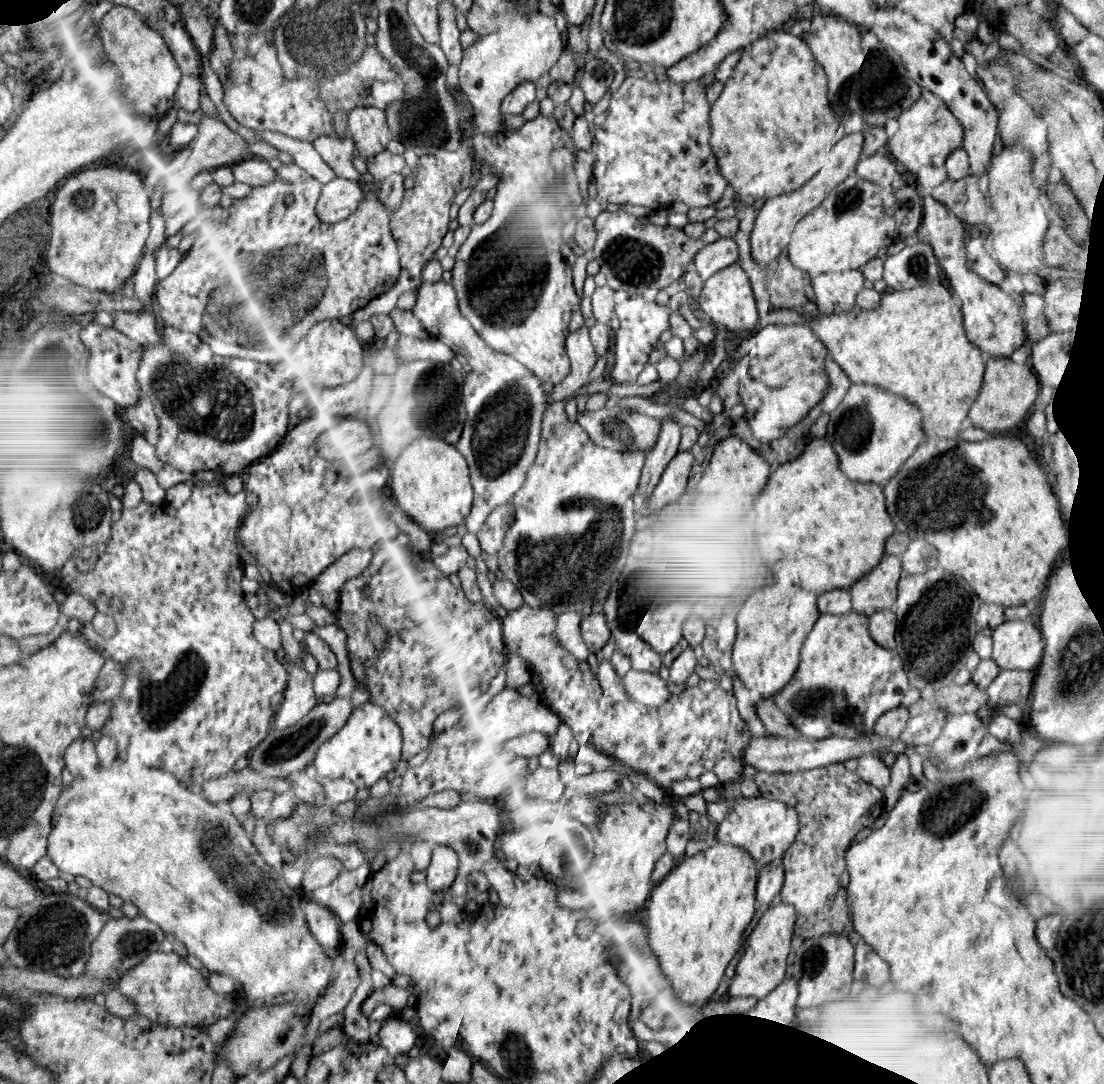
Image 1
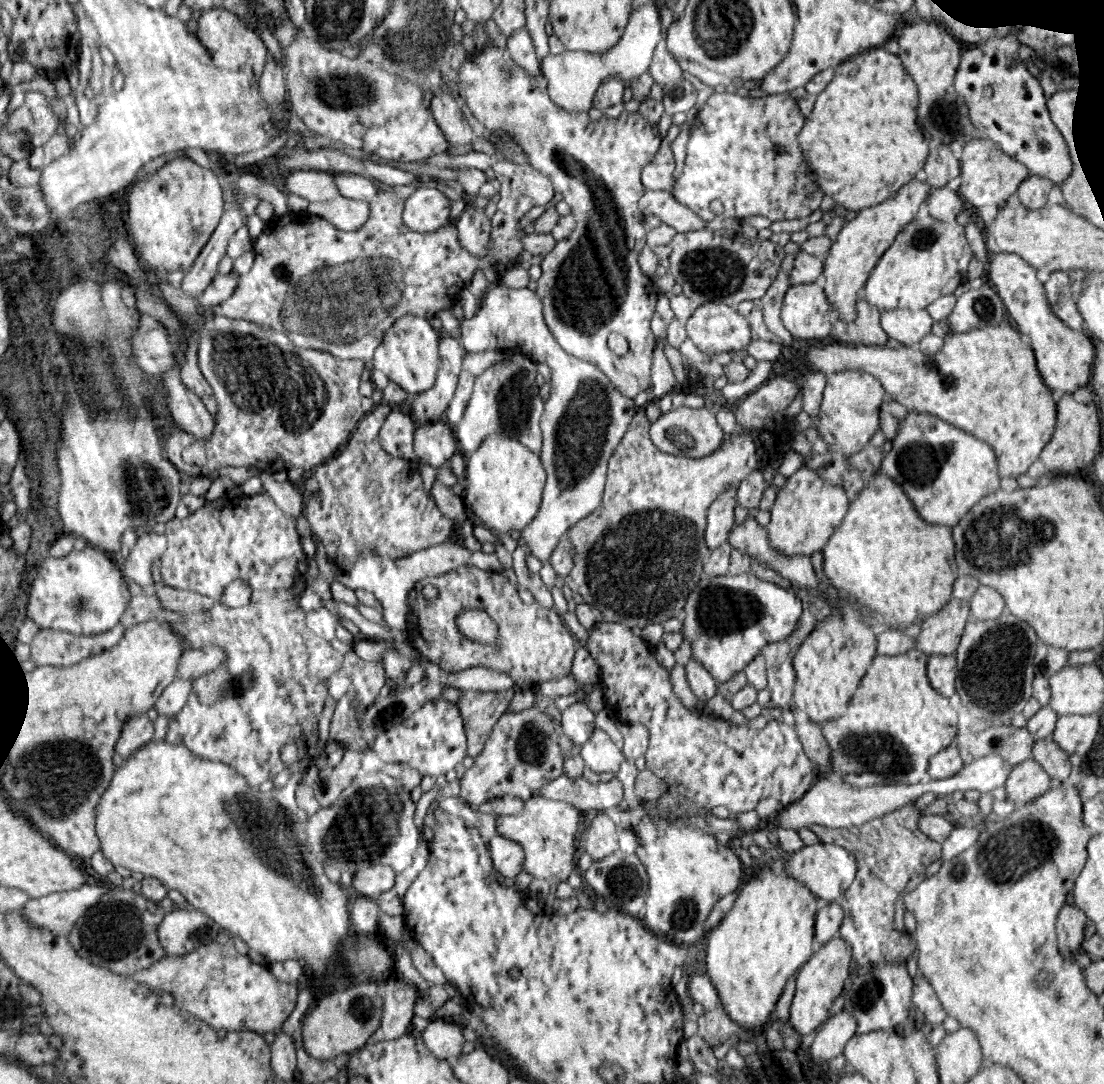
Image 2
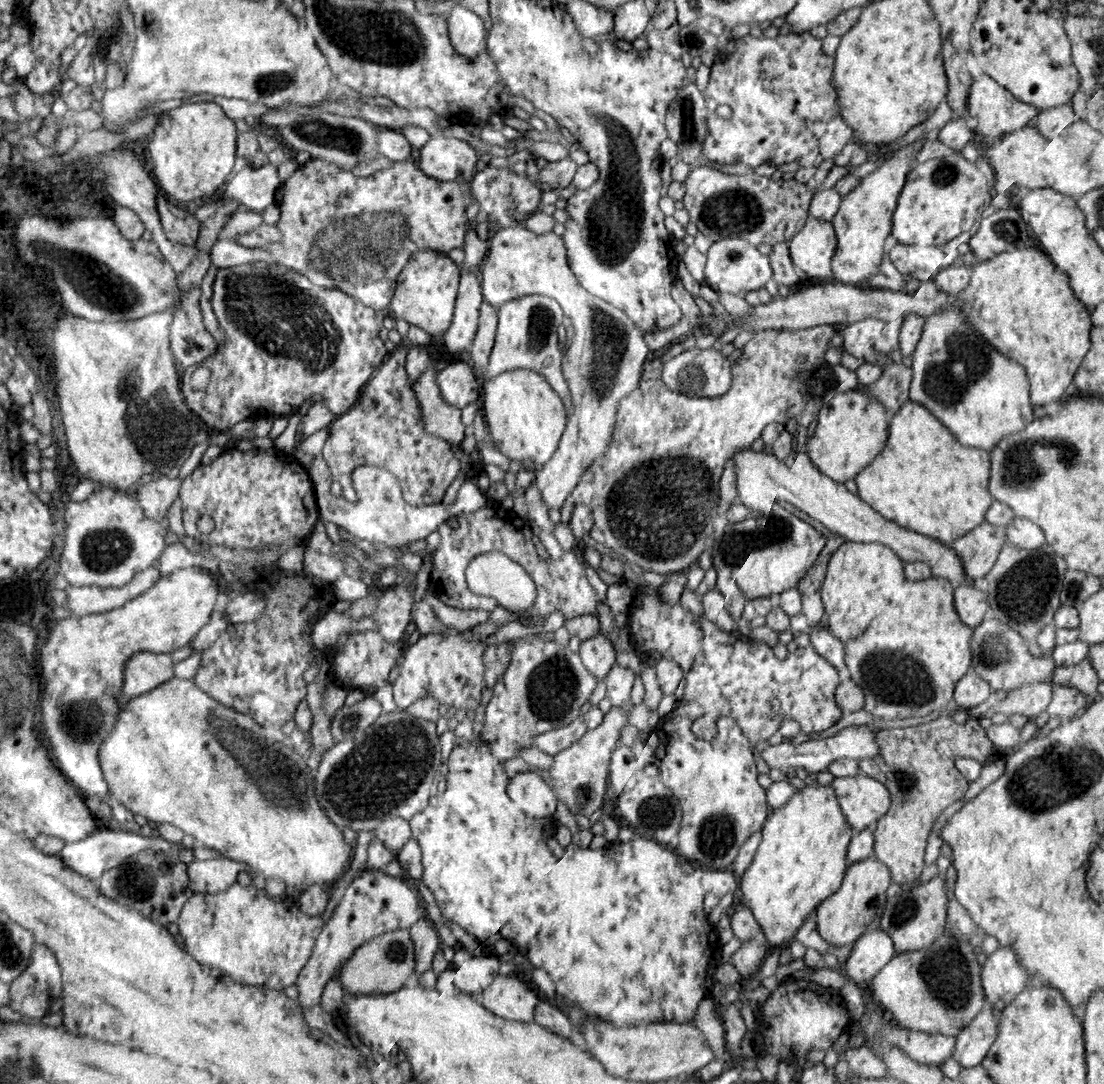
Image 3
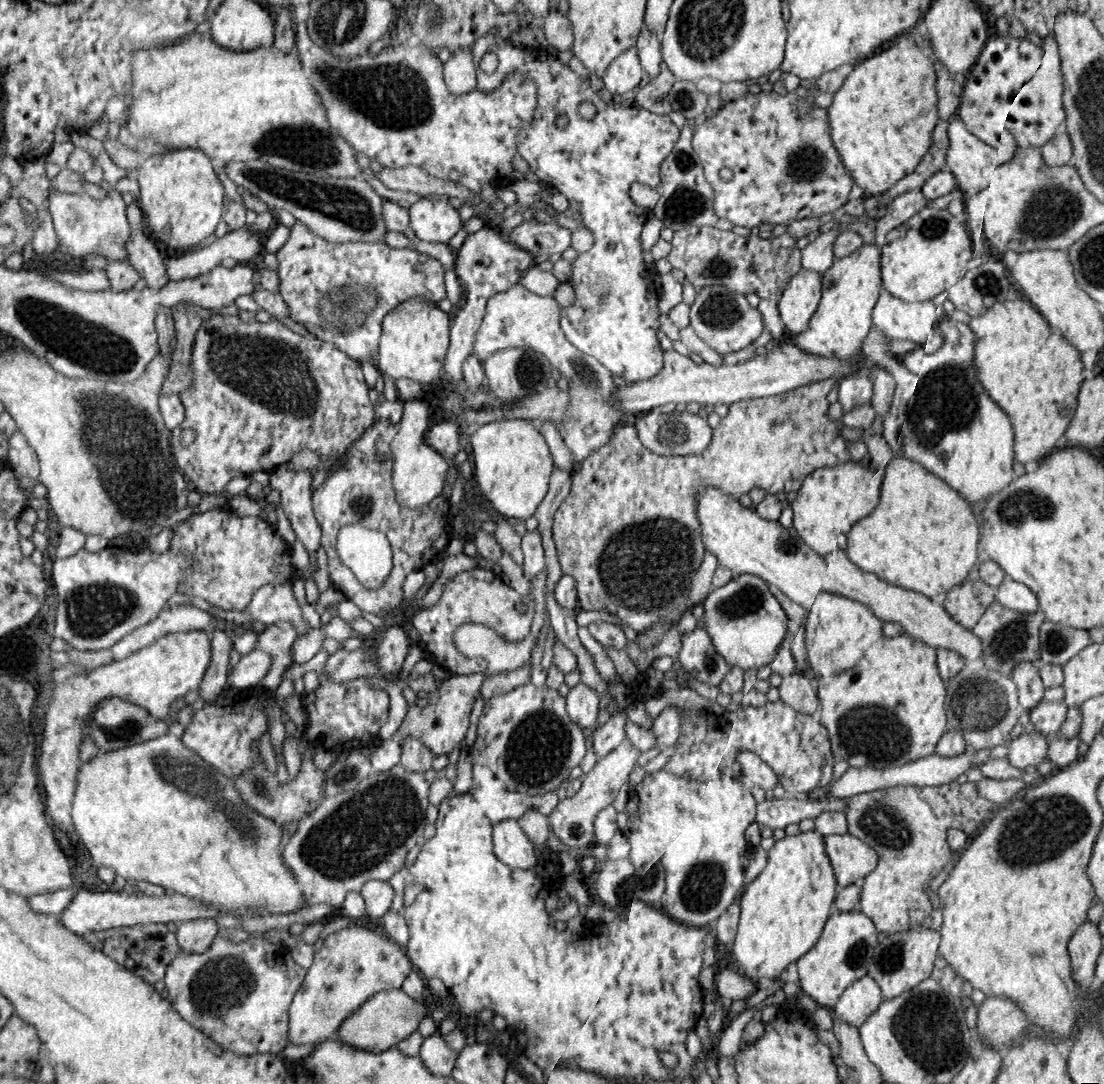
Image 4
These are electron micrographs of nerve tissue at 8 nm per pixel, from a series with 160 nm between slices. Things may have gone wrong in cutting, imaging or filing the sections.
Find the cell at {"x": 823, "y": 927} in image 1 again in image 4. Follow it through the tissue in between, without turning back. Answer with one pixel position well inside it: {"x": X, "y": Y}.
{"x": 908, "y": 826}

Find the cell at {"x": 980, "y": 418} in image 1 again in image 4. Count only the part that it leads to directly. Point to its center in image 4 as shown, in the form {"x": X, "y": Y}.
{"x": 1098, "y": 404}

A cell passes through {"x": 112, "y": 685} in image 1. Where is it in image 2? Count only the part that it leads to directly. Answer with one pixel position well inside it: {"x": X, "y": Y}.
{"x": 197, "y": 663}

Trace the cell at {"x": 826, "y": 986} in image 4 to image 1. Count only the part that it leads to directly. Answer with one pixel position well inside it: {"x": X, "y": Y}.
{"x": 763, "y": 967}

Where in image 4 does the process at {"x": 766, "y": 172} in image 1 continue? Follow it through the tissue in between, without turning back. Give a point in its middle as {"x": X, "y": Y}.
{"x": 882, "y": 120}

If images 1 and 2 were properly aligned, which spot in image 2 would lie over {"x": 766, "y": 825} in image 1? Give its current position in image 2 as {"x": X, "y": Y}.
{"x": 817, "y": 869}

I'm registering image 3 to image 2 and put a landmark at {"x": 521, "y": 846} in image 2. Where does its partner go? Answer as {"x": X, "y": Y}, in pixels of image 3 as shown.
{"x": 536, "y": 794}

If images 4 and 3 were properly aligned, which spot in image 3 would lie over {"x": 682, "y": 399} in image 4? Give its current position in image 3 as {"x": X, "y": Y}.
{"x": 700, "y": 336}

